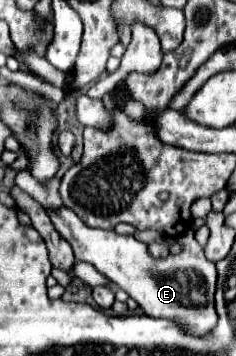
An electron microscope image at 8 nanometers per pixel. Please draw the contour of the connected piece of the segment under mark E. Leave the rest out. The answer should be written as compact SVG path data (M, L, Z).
M61 208L57 212L49 212L51 222L55 224L57 232L63 234L63 238L71 244L75 258L93 264L103 276L107 276L117 288L123 288L141 308L147 316L153 318L169 318L175 320L179 324L179 328L191 336L207 336L215 324L217 324L217 312L215 312L215 284L217 284L217 270L215 264L211 260L205 258L203 248L197 244L197 240L193 238L193 230L185 232L179 238L179 244L183 246L183 250L175 256L165 256L165 258L151 258L147 254L147 246L139 240L135 240L129 234L117 234L111 230L99 230L99 228L89 228L87 224L83 224L83 220L79 220L79 216L75 216L75 212L71 212L69 208Z

